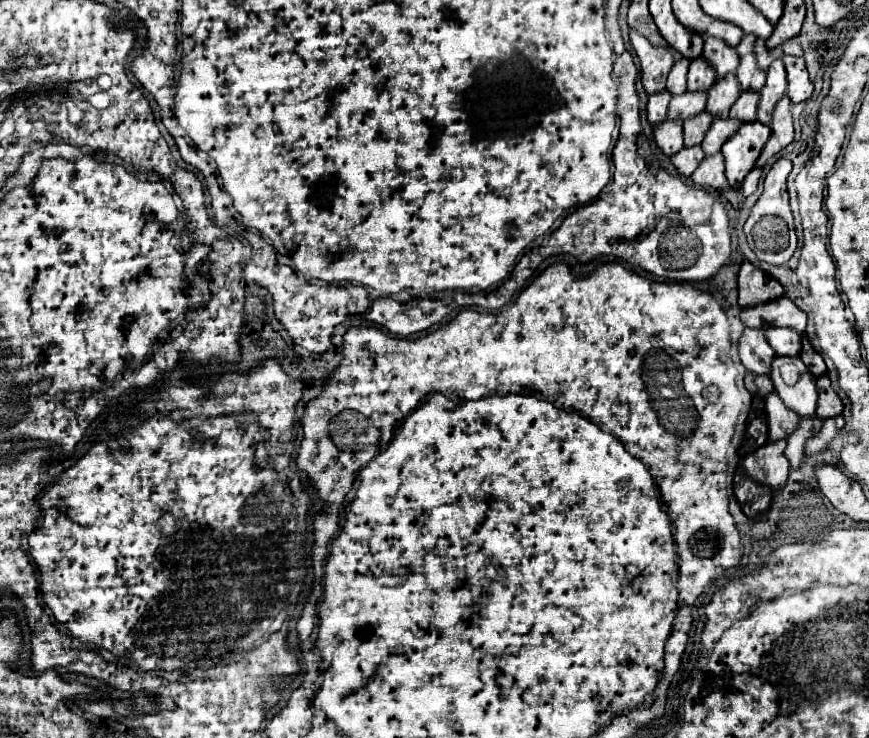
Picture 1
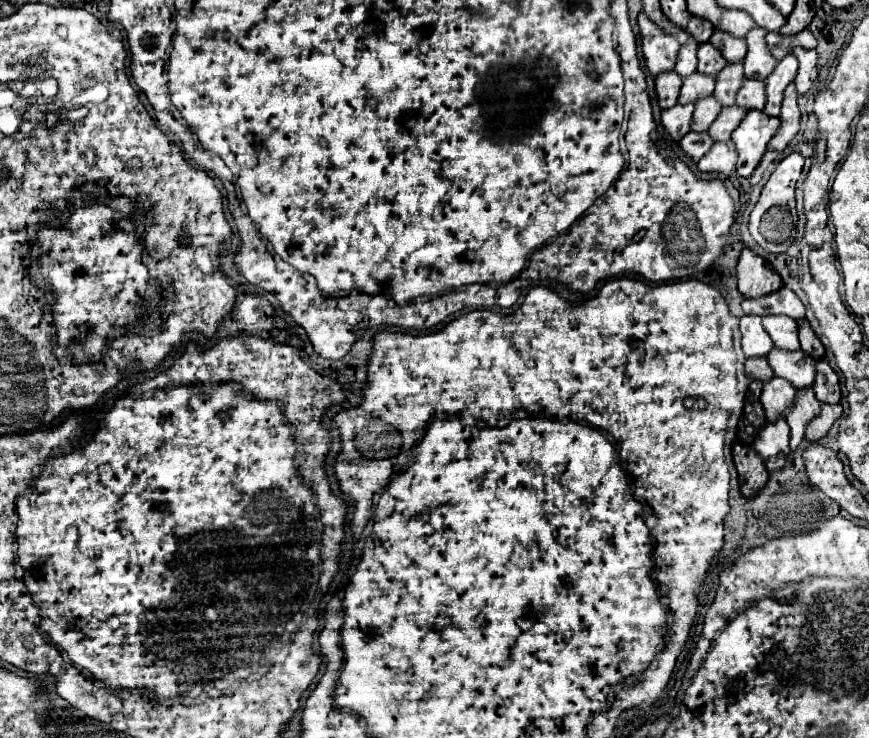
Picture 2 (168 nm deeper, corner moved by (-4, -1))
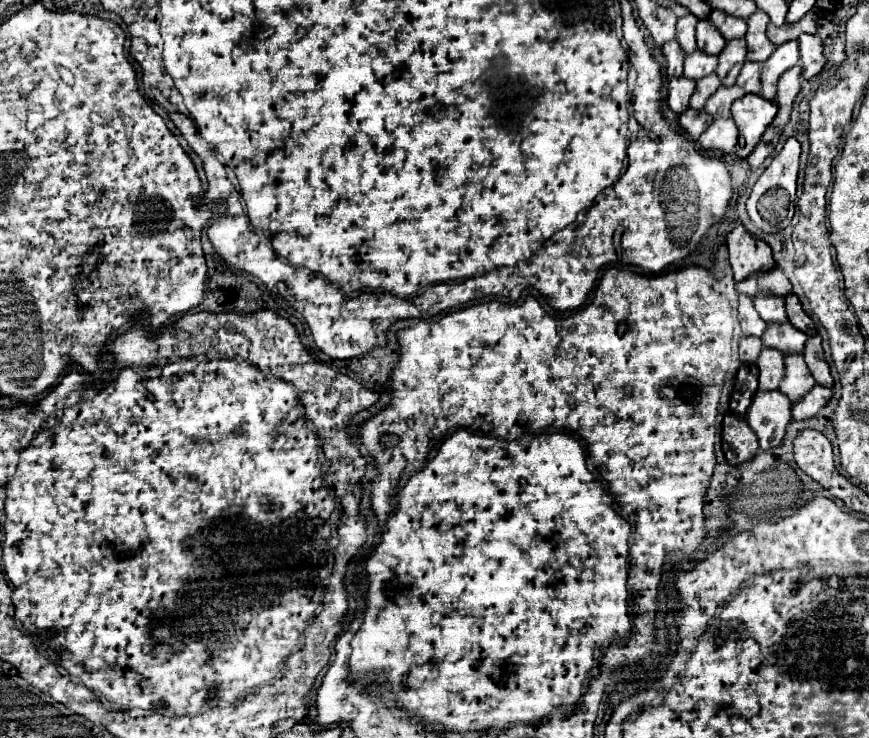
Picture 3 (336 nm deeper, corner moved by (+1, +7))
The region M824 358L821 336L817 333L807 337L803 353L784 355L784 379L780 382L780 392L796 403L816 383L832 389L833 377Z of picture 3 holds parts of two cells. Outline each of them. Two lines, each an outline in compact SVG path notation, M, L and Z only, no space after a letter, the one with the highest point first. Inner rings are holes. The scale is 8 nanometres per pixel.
M818 333L815 336L807 337L807 343L804 345L803 356L814 380L816 380L818 384L832 389L833 377L830 371L830 366L826 363L826 359L824 359L822 338Z
M803 353L784 355L784 379L780 382L779 390L791 402L803 399L816 383L804 361Z

